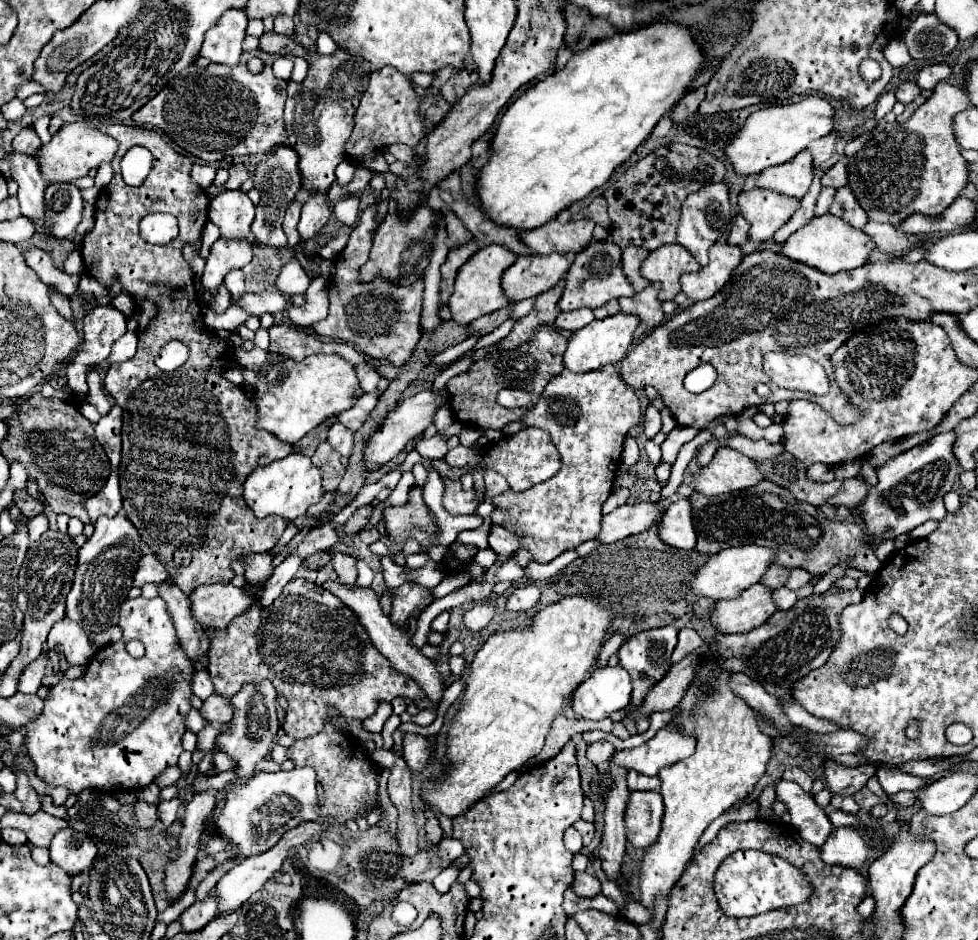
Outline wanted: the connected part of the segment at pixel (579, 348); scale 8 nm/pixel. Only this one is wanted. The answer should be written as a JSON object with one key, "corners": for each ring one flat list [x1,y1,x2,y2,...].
{"corners":[[616,314,616,316,608,316,604,320,592,320,588,326,584,326,582,330,574,332,568,338,568,346,562,354,562,364,576,374,582,372,590,372,590,370,598,370,606,364,616,364,620,362,628,350,632,348,632,340,634,340,634,330,638,326,638,318,634,318,632,314]]}

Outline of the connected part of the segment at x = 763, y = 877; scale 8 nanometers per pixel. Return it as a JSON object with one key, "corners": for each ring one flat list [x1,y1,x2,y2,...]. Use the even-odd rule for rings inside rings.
{"corners":[[753,849,738,850,732,856,728,856,716,872,714,888,716,888,718,904,722,906,724,914,734,918,756,916,782,906,802,904,812,894,802,870,790,866,790,862,778,856]]}

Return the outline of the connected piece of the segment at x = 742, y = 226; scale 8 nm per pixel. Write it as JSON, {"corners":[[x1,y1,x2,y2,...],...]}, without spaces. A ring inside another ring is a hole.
{"corners":[[738,214,734,216,734,222,732,222,732,228,728,232,728,242,730,244,744,244,748,242,748,222]]}

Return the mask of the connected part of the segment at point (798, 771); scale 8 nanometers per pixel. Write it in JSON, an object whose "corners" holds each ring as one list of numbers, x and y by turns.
{"corners":[[788,768,784,774,782,774,782,780,790,780,790,782,796,782,802,786,802,790,810,792,812,788,812,778,802,770,802,768]]}

